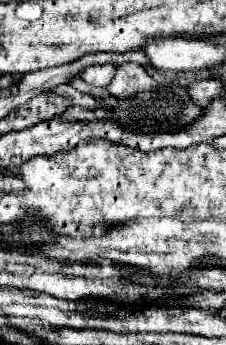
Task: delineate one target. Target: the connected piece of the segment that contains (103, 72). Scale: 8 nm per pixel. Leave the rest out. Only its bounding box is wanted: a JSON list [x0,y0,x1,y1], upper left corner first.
[81,64,115,86]

